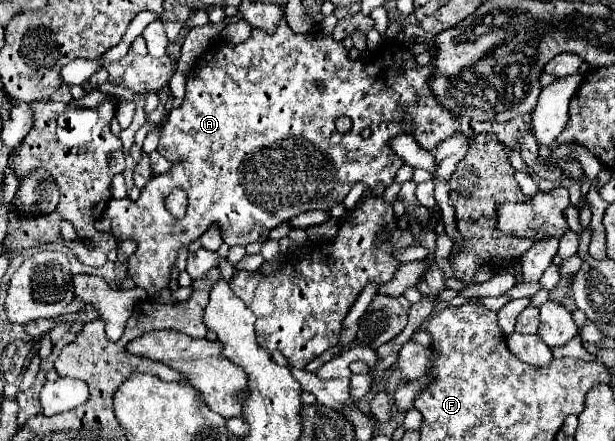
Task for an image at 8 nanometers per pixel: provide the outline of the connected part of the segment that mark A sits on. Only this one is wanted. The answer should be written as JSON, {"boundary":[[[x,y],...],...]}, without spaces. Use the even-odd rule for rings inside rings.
{"boundary":[[[282,19],[278,23],[278,29],[276,29],[276,35],[268,35],[266,31],[262,29],[252,29],[252,35],[244,41],[244,43],[238,43],[238,45],[232,45],[232,43],[226,43],[226,39],[214,39],[212,41],[212,47],[198,59],[198,63],[194,65],[194,69],[186,75],[186,97],[182,101],[182,105],[178,109],[172,109],[170,115],[168,115],[168,123],[164,125],[162,133],[160,133],[160,145],[158,145],[158,153],[162,157],[166,157],[168,161],[172,161],[172,169],[170,173],[162,173],[162,175],[154,175],[144,191],[140,193],[140,199],[134,203],[128,198],[111,198],[108,207],[106,207],[106,213],[110,215],[112,219],[112,235],[120,241],[124,239],[134,239],[138,243],[138,249],[134,255],[130,255],[128,259],[128,273],[130,277],[134,279],[136,287],[144,289],[150,297],[156,295],[160,289],[168,287],[168,281],[170,281],[170,269],[178,257],[178,251],[186,245],[190,245],[194,239],[198,239],[210,225],[218,225],[222,229],[222,239],[226,245],[248,245],[252,241],[262,241],[266,239],[268,231],[274,229],[276,225],[284,223],[284,221],[290,221],[292,217],[300,215],[300,213],[306,213],[306,211],[312,211],[312,209],[322,209],[322,211],[330,211],[338,201],[342,201],[348,191],[352,189],[354,183],[362,183],[366,189],[374,189],[378,183],[382,183],[384,187],[392,185],[394,183],[394,177],[396,177],[396,171],[404,165],[404,161],[390,149],[390,141],[398,135],[412,135],[416,139],[416,143],[426,149],[426,151],[434,151],[436,145],[452,135],[458,133],[460,129],[460,119],[458,115],[454,115],[452,111],[448,111],[444,105],[440,105],[436,101],[436,95],[432,93],[428,81],[434,73],[434,67],[432,65],[426,65],[426,67],[420,67],[412,55],[412,51],[408,49],[408,45],[386,45],[386,47],[380,47],[378,51],[378,57],[370,59],[370,61],[352,61],[348,57],[348,51],[342,43],[334,41],[330,35],[322,35],[320,31],[316,33],[308,33],[308,35],[296,35],[286,19]],[[340,115],[346,115],[352,119],[352,131],[346,133],[346,135],[340,135],[336,129],[334,129],[334,121],[336,117]],[[364,129],[372,129],[370,137],[362,137],[362,131]],[[172,189],[182,189],[188,197],[188,211],[186,211],[186,217],[184,219],[174,219],[168,209],[164,207],[164,201],[166,197],[170,195],[168,191]]]}

